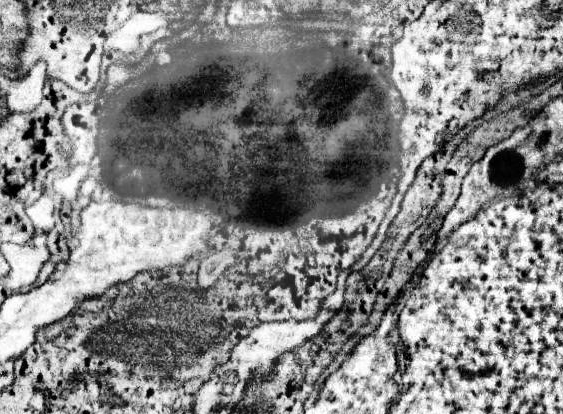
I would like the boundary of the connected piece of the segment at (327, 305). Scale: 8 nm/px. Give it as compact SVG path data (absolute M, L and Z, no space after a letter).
M343 276L339 278L339 282L337 282L337 288L335 288L335 292L333 294L329 294L325 300L323 300L323 304L321 304L321 310L323 310L323 314L333 314L335 310L339 310L341 306L343 306Z

